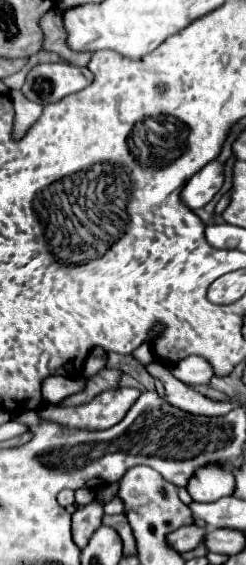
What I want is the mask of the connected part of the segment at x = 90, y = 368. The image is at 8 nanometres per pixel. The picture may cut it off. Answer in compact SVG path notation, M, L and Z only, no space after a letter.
M90 356L85 364L85 375L92 377L106 366L107 358L102 359L95 356Z

